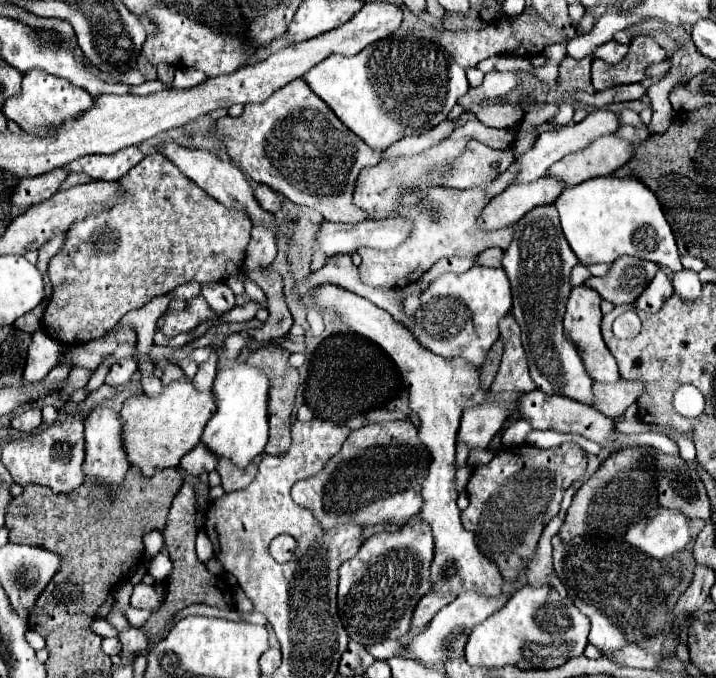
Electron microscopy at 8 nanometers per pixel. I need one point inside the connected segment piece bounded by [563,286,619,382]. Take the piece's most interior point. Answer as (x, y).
(582, 321)

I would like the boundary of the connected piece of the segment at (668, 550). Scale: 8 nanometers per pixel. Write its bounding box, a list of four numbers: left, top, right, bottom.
[625,506,691,560]

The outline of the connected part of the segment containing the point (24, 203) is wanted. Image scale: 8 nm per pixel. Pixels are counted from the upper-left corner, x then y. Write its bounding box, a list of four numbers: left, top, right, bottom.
[11,168,67,214]

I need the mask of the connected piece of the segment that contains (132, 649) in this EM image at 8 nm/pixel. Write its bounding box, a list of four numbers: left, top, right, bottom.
[119,628,147,658]

